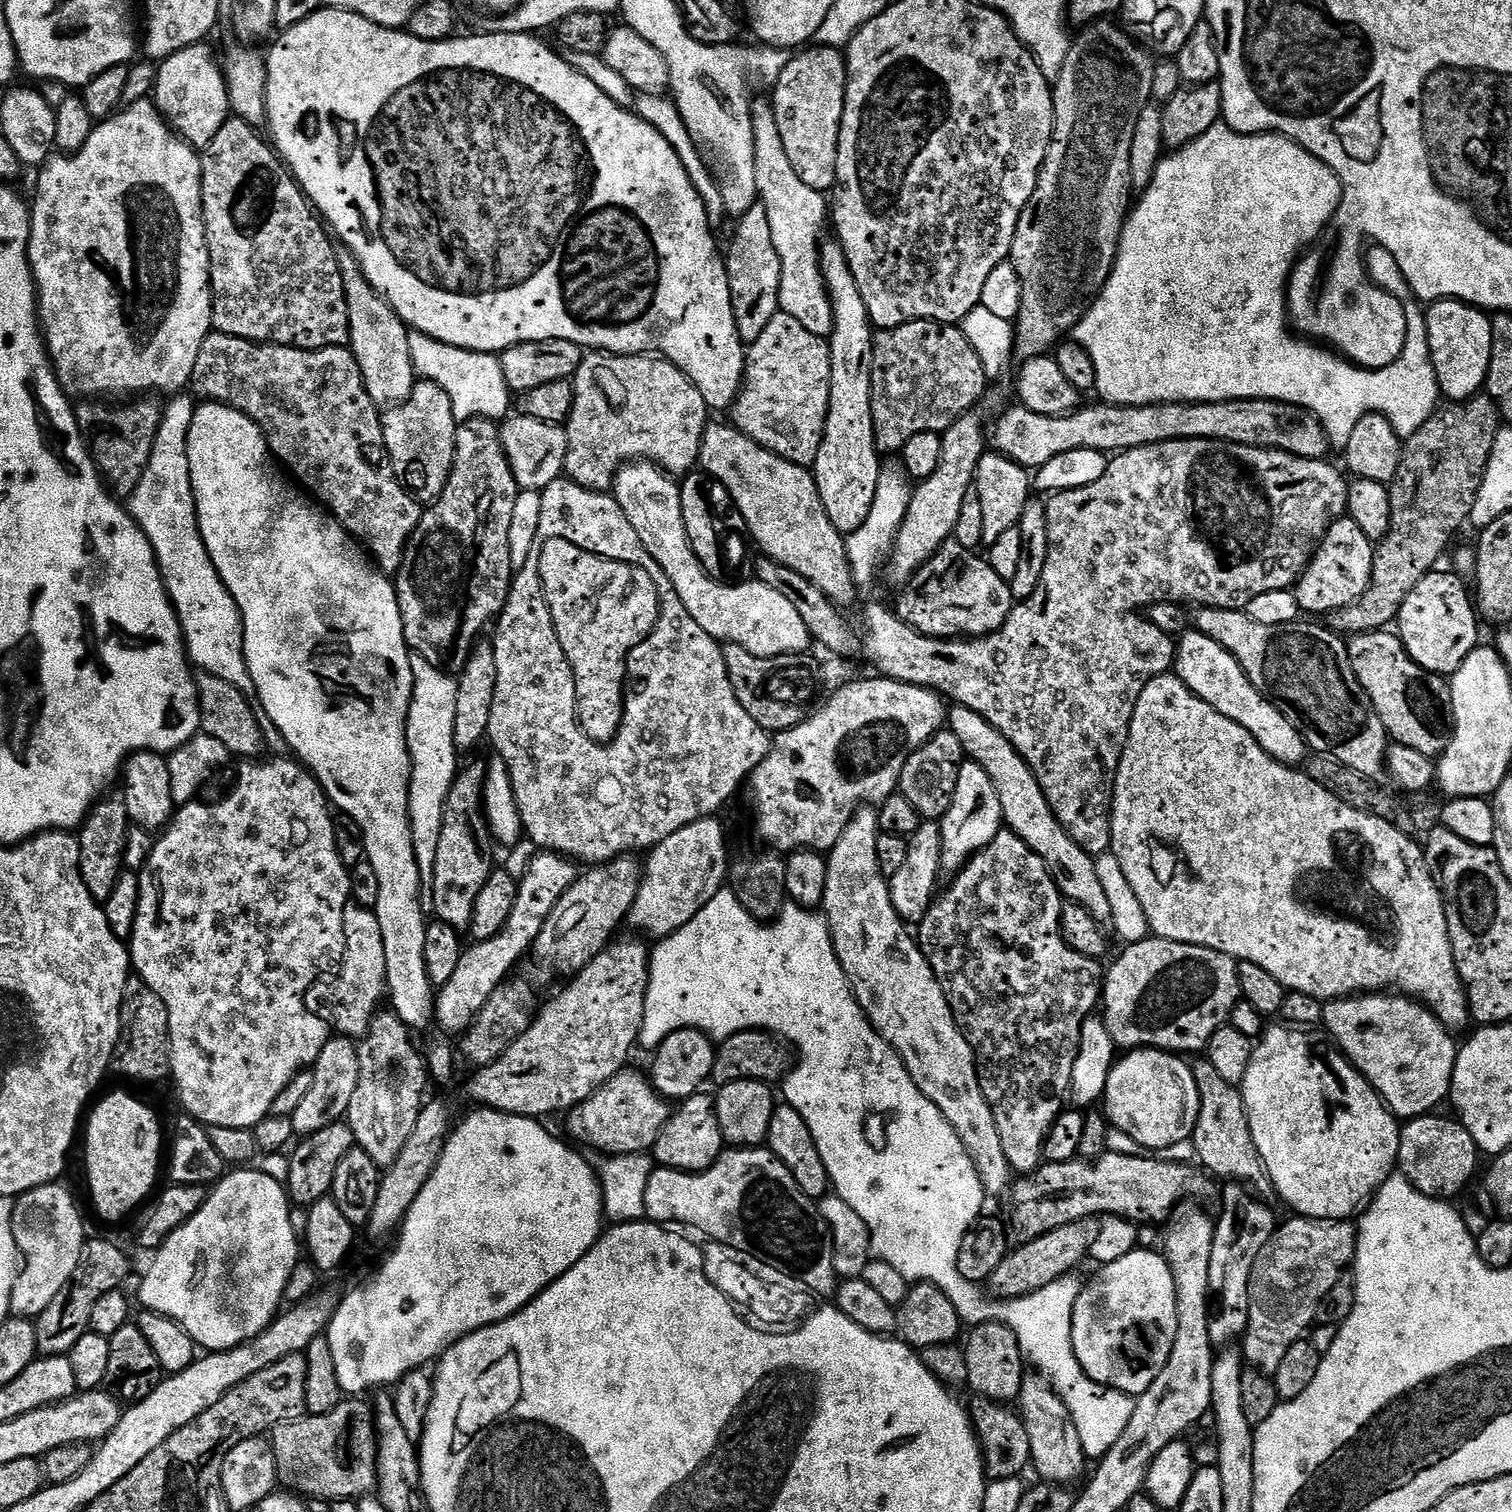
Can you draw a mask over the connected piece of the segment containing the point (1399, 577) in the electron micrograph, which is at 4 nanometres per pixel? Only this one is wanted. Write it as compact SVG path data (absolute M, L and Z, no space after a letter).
M1477 394L1470 400L1461 400L1447 405L1445 410L1437 410L1416 433L1403 441L1400 453L1398 474L1388 489L1390 494L1390 530L1384 539L1375 545L1372 581L1364 594L1350 606L1340 608L1327 617L1327 627L1337 634L1355 634L1358 632L1379 632L1387 629L1388 624L1397 619L1402 610L1402 602L1422 582L1427 572L1433 571L1440 555L1448 548L1452 535L1463 524L1469 523L1474 510L1474 498L1482 486L1490 454L1494 450L1494 438L1500 433L1502 417L1500 408L1486 394Z

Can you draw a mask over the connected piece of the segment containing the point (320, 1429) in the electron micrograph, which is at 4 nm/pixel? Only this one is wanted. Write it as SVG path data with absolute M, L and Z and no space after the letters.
M345 1398L330 1414L301 1415L298 1420L277 1424L271 1429L270 1443L276 1459L276 1479L289 1493L314 1500L364 1498L376 1490L376 1432L374 1410L364 1398Z

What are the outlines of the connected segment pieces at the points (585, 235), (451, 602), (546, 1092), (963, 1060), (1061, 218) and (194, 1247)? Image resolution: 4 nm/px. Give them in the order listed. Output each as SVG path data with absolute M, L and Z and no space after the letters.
M324 6L313 16L307 16L302 22L298 22L298 26L283 29L279 35L276 45L270 50L267 49L266 52L268 62L268 81L266 82L268 123L266 128L267 131L272 131L271 143L288 171L295 178L296 183L304 191L304 195L314 205L315 211L326 221L327 227L331 229L334 236L334 231L336 231L335 239L337 241L340 239L339 243L356 255L356 261L366 274L370 286L374 286L374 290L378 290L378 294L383 296L388 305L404 319L404 323L408 325L409 329L426 334L438 342L446 342L450 346L458 346L471 352L499 354L515 344L565 340L574 342L585 350L611 352L621 356L659 354L674 366L678 366L678 370L682 370L692 379L694 386L708 403L709 409L731 409L736 402L736 397L740 395L740 389L744 383L746 345L741 340L738 326L734 322L726 260L721 249L720 252L716 249L716 240L712 237L713 225L708 223L704 203L698 190L694 190L694 182L690 182L690 174L686 174L686 166L682 166L678 154L674 154L674 146L670 146L670 142L666 142L666 138L662 138L662 134L658 134L658 130L654 130L654 126L650 126L650 122L643 120L641 116L636 115L635 111L629 110L625 105L615 104L613 100L606 98L606 94L602 94L602 90L598 90L598 86L594 86L594 82L590 82L590 78L574 71L569 66L567 59L555 47L552 49L550 45L543 44L540 41L541 37L536 34L489 31L488 36L464 37L456 34L446 40L420 40L407 30L383 28L370 22L370 18L362 18L353 12Z
M481 416L478 418L470 418L469 420L462 420L457 423L456 453L454 454L450 478L446 482L446 486L442 490L439 498L432 501L431 504L423 509L418 526L412 531L412 538L408 542L402 574L397 575L394 580L396 593L398 594L398 610L402 614L404 641L407 642L409 649L411 649L412 652L422 654L422 658L426 658L426 662L439 664L441 666L451 666L456 670L466 666L468 656L472 652L472 647L478 643L478 637L481 635L479 632L482 631L488 623L489 627L489 625L499 617L500 613L504 611L504 603L508 597L508 592L512 588L514 569L510 562L510 518L514 514L514 502L516 501L518 489L516 487L514 474L510 470L510 462L504 453L500 429L501 425L497 423L497 421L487 420Z
M620 940L609 943L581 972L571 977L572 985L564 988L553 1000L543 1001L538 1015L525 1032L513 1040L502 1056L484 1068L473 1071L468 1092L473 1105L487 1106L495 1112L511 1116L545 1118L555 1112L567 1114L584 1104L614 1074L625 1071L632 1047L637 1047L648 989L649 945L640 940Z
M862 806L852 815L852 821L846 826L846 830L842 830L842 838L838 838L838 842L826 856L828 869L822 912L828 917L838 962L846 974L848 985L856 995L856 1001L860 1003L860 1009L864 1011L876 1033L900 1055L918 1090L922 1090L922 1094L926 1094L926 1098L930 1098L930 1102L934 1102L934 1106L942 1110L946 1122L950 1122L958 1138L962 1138L962 1146L966 1146L978 1170L978 1178L985 1193L989 1197L1000 1196L1003 1192L1005 1195L1013 1183L1014 1173L1008 1165L1006 1150L1002 1150L1002 1138L998 1138L998 1122L982 1094L982 1086L976 1073L976 1056L956 1025L946 994L930 962L926 962L919 943L913 937L912 940L908 937L909 925L901 920L898 910L894 910L894 902L890 902L889 877L882 874L882 866L878 862L880 833L877 809Z
M1108 18L1087 25L1081 32L1084 33L1077 40L1075 37L1071 41L1066 54L1066 62L1054 81L1052 105L1056 121L1052 127L1052 141L1048 147L1044 164L1040 167L1040 177L1036 183L1034 194L1030 198L1030 202L1026 202L1026 210L1022 210L1022 214L1018 218L1018 226L1012 243L1010 263L1014 266L1014 270L1018 270L1018 278L1022 282L1020 315L1014 324L1014 352L1020 358L1043 356L1053 346L1061 343L1075 329L1076 323L1083 318L1092 301L1104 289L1104 284L1108 280L1108 275L1112 273L1112 267L1116 261L1116 252L1120 249L1120 232L1124 228L1124 221L1127 220L1130 211L1128 192L1133 191L1132 179L1130 178L1130 141L1134 138L1134 125L1138 122L1138 114L1142 114L1142 110L1152 100L1154 70L1157 61L1145 45L1145 49L1140 45L1143 43L1139 39L1133 38L1119 23Z
M252 1170L229 1171L207 1193L204 1205L155 1249L156 1257L140 1284L139 1307L178 1322L193 1342L208 1352L237 1348L272 1325L285 1303L286 1282L302 1256L294 1226L290 1226L292 1204L285 1185L259 1170L248 1171Z

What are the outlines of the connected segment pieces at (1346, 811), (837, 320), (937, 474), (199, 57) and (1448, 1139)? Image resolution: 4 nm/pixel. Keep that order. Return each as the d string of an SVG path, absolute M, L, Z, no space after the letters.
M1159 676L1150 681L1146 690L1142 690L1128 727L1128 741L1116 771L1116 788L1112 792L1110 850L1118 858L1134 894L1138 894L1142 910L1146 910L1149 929L1159 939L1206 946L1231 956L1237 962L1254 962L1254 966L1262 966L1262 970L1278 978L1278 982L1282 982L1288 992L1310 994L1321 1002L1395 990L1423 1004L1450 1030L1464 1028L1470 1024L1468 996L1464 992L1464 983L1460 981L1450 946L1444 894L1433 869L1424 859L1423 847L1419 843L1415 844L1412 839L1409 833L1390 826L1390 822L1382 822L1382 818L1374 818L1362 810L1346 806L1346 802L1310 779L1307 771L1279 764L1273 756L1266 754L1266 750L1262 750L1262 746L1258 746L1256 739L1246 729L1195 696L1180 681L1179 676Z
M828 238L820 245L820 269L824 275L824 284L828 288L828 297L832 303L832 334L830 337L830 406L824 427L822 446L818 450L818 458L814 465L814 475L818 482L818 494L822 494L822 506L826 506L826 514L830 514L830 522L845 534L858 530L862 522L870 514L870 506L874 506L874 494L878 490L878 478L882 467L881 453L876 447L874 438L874 422L872 421L872 342L874 325L868 319L866 302L862 302L862 294L858 290L858 282L854 282L854 274L850 270L850 262L842 250L840 241Z
M973 410L959 416L944 431L940 438L942 458L938 462L938 470L934 470L930 478L919 481L913 487L906 518L898 530L896 543L893 544L886 561L890 583L907 585L916 571L947 540L953 539L958 526L958 513L962 511L962 501L966 498L966 490L973 488L978 462L986 451L986 424L984 428L984 420L978 413L979 411Z
M201 42L186 50L178 50L178 54L162 61L156 74L156 108L164 115L168 127L197 150L210 146L214 134L218 134L230 119L224 70L219 63L216 65L216 56L208 46Z
M1440 1114L1417 1116L1401 1127L1398 1168L1422 1194L1452 1202L1476 1172L1478 1149L1474 1138L1470 1138L1470 1130L1466 1130L1459 1119L1447 1120L1436 1115Z

